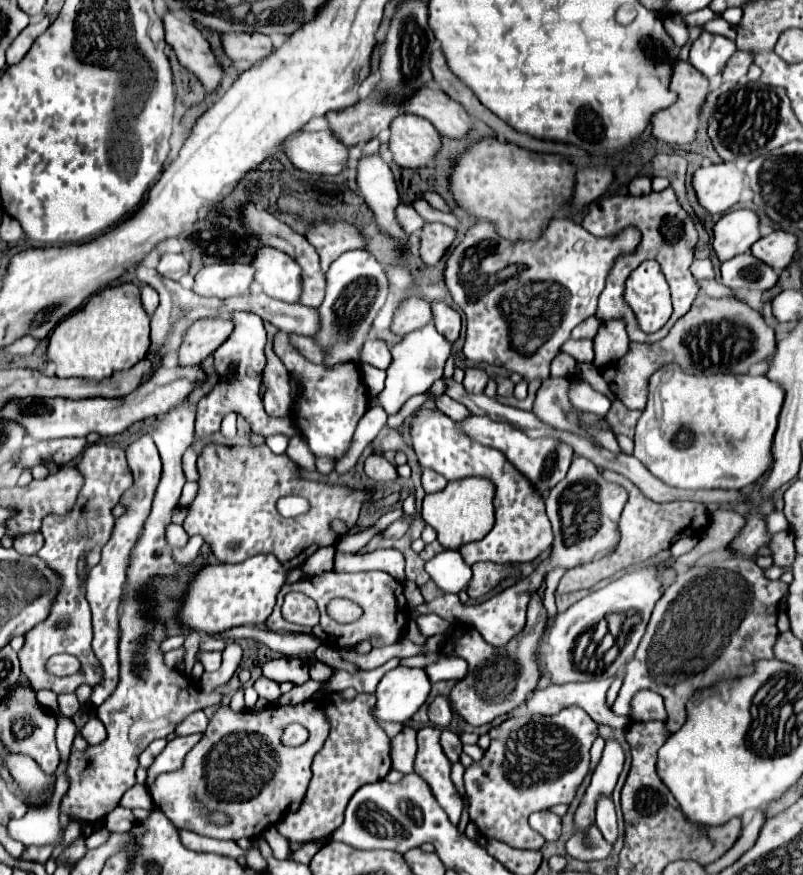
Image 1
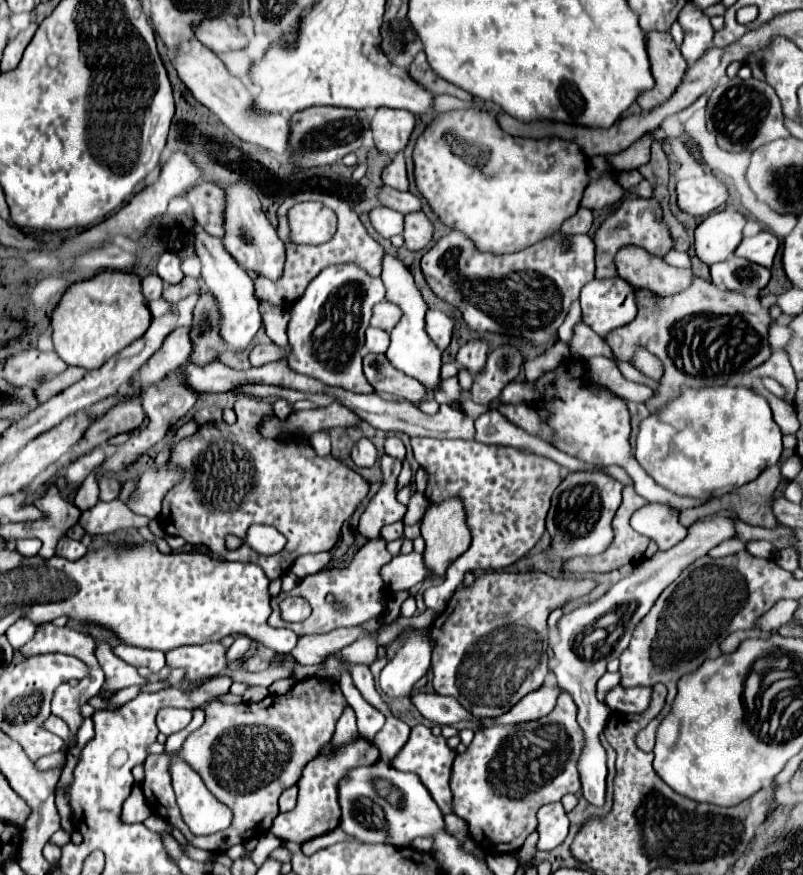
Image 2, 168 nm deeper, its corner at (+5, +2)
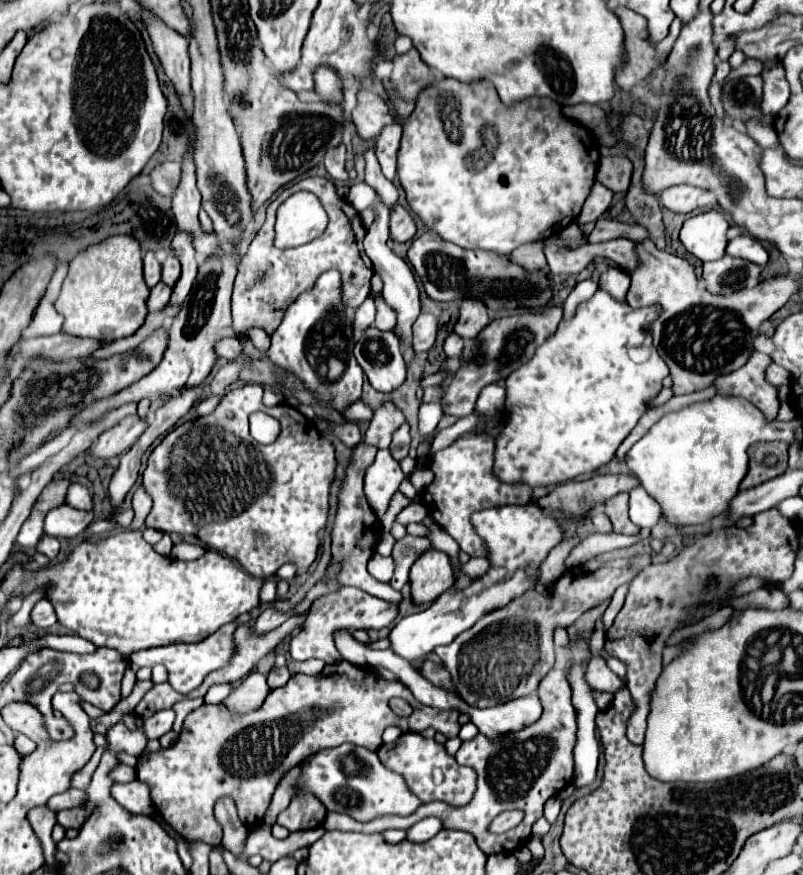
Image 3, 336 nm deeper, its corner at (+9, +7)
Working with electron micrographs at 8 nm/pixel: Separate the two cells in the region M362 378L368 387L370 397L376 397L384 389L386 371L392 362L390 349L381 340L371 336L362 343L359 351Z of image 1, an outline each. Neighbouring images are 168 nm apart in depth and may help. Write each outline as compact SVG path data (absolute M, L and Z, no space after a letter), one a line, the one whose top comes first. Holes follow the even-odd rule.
M371 336L362 343L359 351L360 365L373 366L379 370L388 371L392 362L390 349L381 340L373 339Z
M360 365L360 369L365 385L368 387L368 394L370 397L376 397L384 389L386 371L368 365Z

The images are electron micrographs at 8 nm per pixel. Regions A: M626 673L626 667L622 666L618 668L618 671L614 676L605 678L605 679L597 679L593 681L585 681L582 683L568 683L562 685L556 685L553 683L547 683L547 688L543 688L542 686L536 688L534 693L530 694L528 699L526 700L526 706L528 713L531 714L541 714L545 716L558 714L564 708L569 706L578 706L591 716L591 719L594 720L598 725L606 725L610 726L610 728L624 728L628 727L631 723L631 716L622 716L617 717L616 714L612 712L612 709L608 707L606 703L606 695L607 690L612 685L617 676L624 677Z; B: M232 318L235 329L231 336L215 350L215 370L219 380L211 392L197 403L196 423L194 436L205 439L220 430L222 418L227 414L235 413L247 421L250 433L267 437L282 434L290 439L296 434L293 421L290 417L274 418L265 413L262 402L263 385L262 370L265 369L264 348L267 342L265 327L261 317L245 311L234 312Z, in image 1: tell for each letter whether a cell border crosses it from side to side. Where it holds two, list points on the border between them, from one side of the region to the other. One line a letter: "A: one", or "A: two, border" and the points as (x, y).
A: one
B: one

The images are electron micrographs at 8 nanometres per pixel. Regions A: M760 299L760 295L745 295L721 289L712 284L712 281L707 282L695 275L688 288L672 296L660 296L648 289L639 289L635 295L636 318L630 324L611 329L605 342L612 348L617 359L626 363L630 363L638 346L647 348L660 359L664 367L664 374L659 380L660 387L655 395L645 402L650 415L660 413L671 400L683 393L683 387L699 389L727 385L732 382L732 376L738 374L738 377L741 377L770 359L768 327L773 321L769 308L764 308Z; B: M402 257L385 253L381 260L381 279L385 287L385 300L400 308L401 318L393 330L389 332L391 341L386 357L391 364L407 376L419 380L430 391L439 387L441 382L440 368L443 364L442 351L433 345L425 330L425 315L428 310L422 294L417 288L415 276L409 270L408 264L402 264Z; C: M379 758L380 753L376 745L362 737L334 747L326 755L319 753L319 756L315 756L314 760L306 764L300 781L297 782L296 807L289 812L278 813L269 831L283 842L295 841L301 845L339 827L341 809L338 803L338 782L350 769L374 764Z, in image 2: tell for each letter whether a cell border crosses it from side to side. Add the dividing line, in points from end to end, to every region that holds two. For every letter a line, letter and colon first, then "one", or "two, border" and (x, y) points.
A: one
B: one
C: one

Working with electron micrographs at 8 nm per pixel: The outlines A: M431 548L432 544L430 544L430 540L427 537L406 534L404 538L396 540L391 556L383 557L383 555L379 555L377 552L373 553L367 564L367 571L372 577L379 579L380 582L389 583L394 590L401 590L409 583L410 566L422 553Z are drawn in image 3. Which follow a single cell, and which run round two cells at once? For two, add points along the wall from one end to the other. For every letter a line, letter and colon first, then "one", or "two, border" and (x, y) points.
A: two, border (392, 556), (395, 568), (389, 582)

